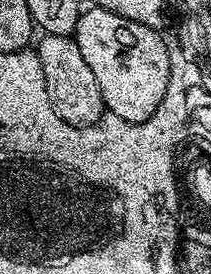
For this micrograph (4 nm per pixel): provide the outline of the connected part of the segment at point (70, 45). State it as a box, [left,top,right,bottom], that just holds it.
[35,35,107,126]

